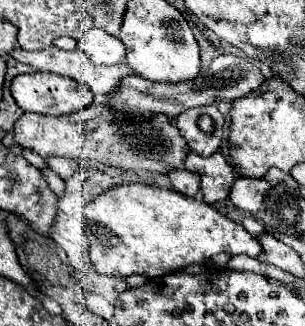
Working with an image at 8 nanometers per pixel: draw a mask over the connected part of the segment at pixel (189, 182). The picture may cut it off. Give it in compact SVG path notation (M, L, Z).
M177 168L167 172L169 184L173 190L177 190L183 196L197 196L199 194L199 176L195 172L189 172L185 168Z

